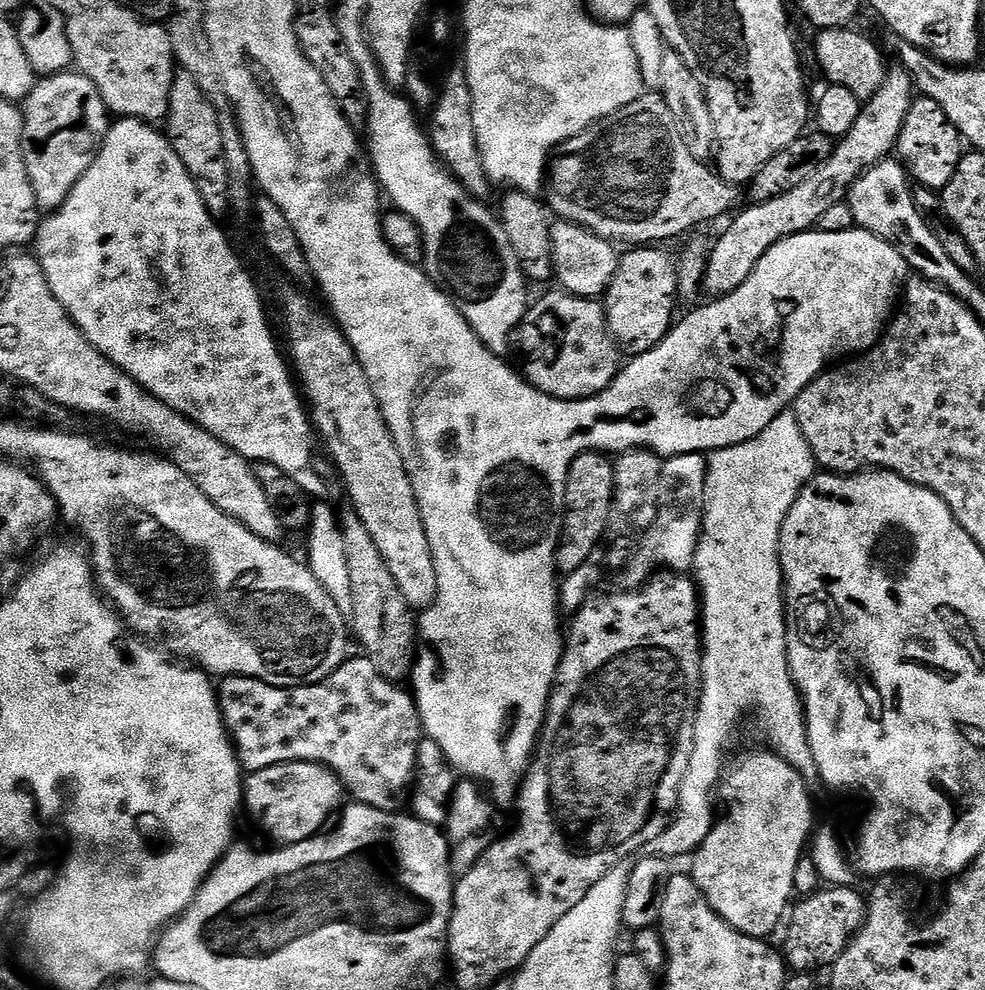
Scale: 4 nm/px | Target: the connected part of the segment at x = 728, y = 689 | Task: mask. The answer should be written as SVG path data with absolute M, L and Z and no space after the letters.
M789 410L778 414L778 418L774 418L774 422L770 422L770 426L766 426L766 430L762 430L762 434L758 434L754 438L750 438L750 442L742 442L738 446L730 446L729 448L723 448L717 452L711 453L708 456L708 477L706 478L706 490L704 491L704 530L700 534L700 545L696 551L696 567L695 571L700 572L698 575L698 587L700 589L700 594L702 597L702 663L700 665L700 674L702 677L702 691L700 694L700 707L696 710L696 733L694 734L694 750L692 751L692 757L690 758L690 766L686 770L686 774L682 778L682 786L680 787L680 803L678 805L678 811L675 813L674 819L669 823L668 829L650 845L650 852L653 856L663 856L665 858L673 858L672 856L684 856L684 858L691 857L692 853L696 851L697 848L702 846L702 842L712 833L712 826L714 823L714 815L712 816L712 796L714 800L714 793L717 791L718 785L722 780L722 773L725 771L724 768L724 751L728 748L728 743L732 740L732 735L736 732L736 727L740 724L740 719L743 718L747 712L753 712L756 715L756 724L760 727L760 732L762 735L768 739L767 747L771 751L775 752L777 756L782 757L782 759L787 762L790 766L794 766L805 778L812 778L812 775L816 776L818 772L818 767L816 764L815 758L812 756L811 746L808 744L808 730L804 722L804 702L800 695L799 689L796 688L796 682L792 678L792 672L788 668L788 617L786 615L786 605L784 602L784 572L780 569L780 531L782 530L782 522L786 522L786 514L790 514L790 506L794 506L794 502L798 498L798 494L801 492L805 486L810 483L812 477L817 475L818 465L816 460L812 457L812 451L810 446L806 442L806 438L802 434L802 426L798 426L798 418L796 417L795 411Z

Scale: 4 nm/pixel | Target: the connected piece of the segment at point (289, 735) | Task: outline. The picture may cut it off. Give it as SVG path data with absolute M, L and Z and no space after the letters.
M359 659L345 660L341 668L334 670L334 674L322 682L293 688L274 686L253 676L223 677L218 684L220 712L241 769L250 773L286 762L324 764L338 777L355 803L371 808L395 809L396 799L403 794L407 784L413 783L416 774L418 746L422 739L420 711L416 708L415 699L407 691L404 693L399 683L378 674L374 662Z

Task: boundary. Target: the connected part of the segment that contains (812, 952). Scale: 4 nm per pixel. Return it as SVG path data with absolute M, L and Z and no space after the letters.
M828 886L805 895L801 904L791 909L782 955L793 973L808 974L813 971L811 968L820 968L823 964L831 966L844 953L868 915L865 897L860 897L854 889L852 886Z

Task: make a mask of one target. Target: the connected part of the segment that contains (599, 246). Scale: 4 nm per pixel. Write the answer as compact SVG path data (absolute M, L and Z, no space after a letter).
M557 219L550 234L552 243L552 271L554 280L563 291L575 296L603 297L620 265L617 245L594 234L589 228Z

